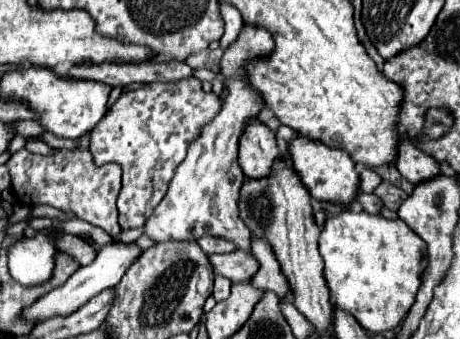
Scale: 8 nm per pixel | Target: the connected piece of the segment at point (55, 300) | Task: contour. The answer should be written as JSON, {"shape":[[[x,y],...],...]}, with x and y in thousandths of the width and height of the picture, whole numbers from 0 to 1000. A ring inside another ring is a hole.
{"shape":[[[246,711],[246,717],[237,717],[237,723],[215,729],[211,758],[207,758],[202,776],[193,776],[193,782],[185,782],[185,788],[172,788],[172,794],[146,823],[141,841],[107,858],[107,864],[93,870],[80,894],[72,894],[67,906],[59,906],[59,912],[50,917],[50,935],[63,941],[63,947],[85,953],[85,947],[98,947],[98,941],[107,941],[107,935],[124,935],[124,929],[128,929],[128,935],[146,935],[146,929],[163,923],[176,900],[185,900],[198,876],[207,876],[207,870],[220,864],[224,853],[250,847],[250,841],[263,829],[263,817],[272,811],[272,799],[280,794],[280,782],[285,782],[307,746],[311,746],[311,740],[307,740],[293,717],[267,717],[267,711]]]}

